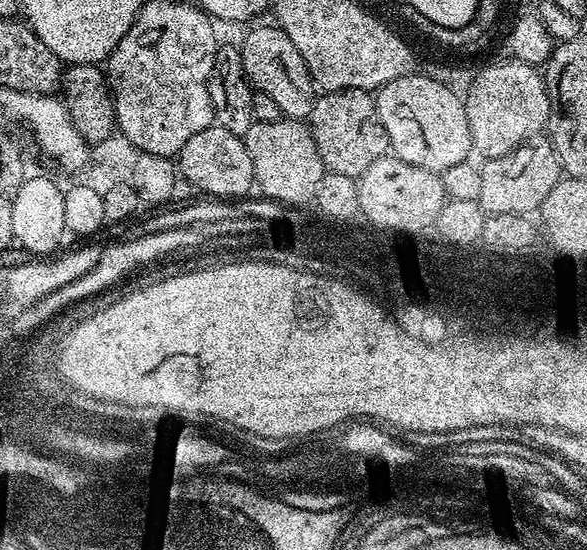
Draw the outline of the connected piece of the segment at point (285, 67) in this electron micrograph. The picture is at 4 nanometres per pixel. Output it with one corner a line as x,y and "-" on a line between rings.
277,25
254,27
243,37
242,43
240,42
240,50
242,53
242,68
251,88
255,92
270,97
280,107
283,116
299,121
305,120
314,107
316,84
310,78
308,65
304,65
304,57
300,57
300,53
296,53
296,45
292,45
292,41
288,41
288,33
284,33
282,28

